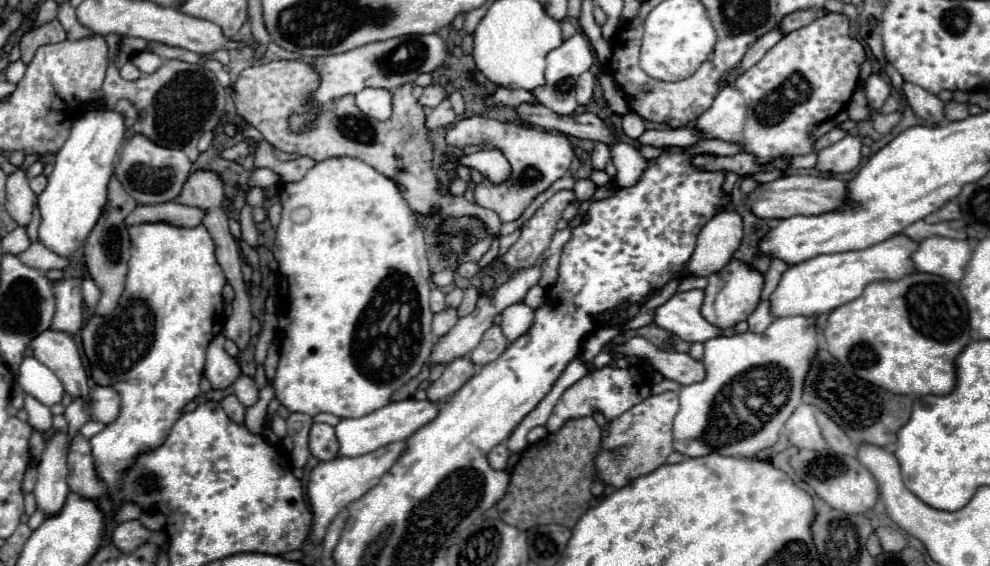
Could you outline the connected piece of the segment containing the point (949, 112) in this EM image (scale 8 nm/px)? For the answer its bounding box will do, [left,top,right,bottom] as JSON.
[945,101,967,121]

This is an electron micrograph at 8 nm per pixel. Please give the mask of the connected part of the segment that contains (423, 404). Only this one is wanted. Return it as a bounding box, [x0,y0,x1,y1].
[335,399,439,457]

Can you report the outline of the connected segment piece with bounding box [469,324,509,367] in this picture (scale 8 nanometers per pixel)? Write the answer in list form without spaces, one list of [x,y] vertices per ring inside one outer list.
[[[493,324],[491,329],[485,331],[485,335],[483,335],[481,343],[477,345],[477,349],[473,349],[469,353],[469,359],[477,367],[487,365],[487,363],[495,361],[507,349],[507,345],[509,345],[509,339],[503,335],[501,329],[496,324]]]

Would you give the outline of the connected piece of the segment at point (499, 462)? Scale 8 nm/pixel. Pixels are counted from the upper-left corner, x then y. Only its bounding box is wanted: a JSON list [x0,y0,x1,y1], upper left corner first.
[489,443,509,469]

